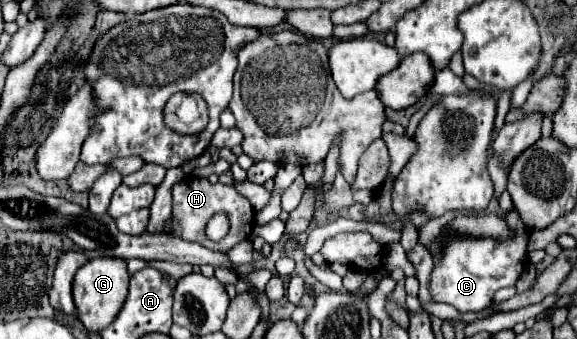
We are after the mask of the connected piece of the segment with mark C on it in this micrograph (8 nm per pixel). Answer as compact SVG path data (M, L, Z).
M516 211L506 215L506 221L512 229L516 229L516 237L506 241L506 243L498 243L494 239L486 239L486 237L452 237L446 241L444 251L438 255L438 247L436 241L432 243L432 257L434 257L434 271L432 271L432 297L434 301L442 301L442 303L450 303L454 305L460 313L468 313L468 311L482 311L492 303L492 295L502 289L502 287L510 287L518 281L520 273L524 271L524 265L528 261L526 255L526 227L522 225L520 217Z

